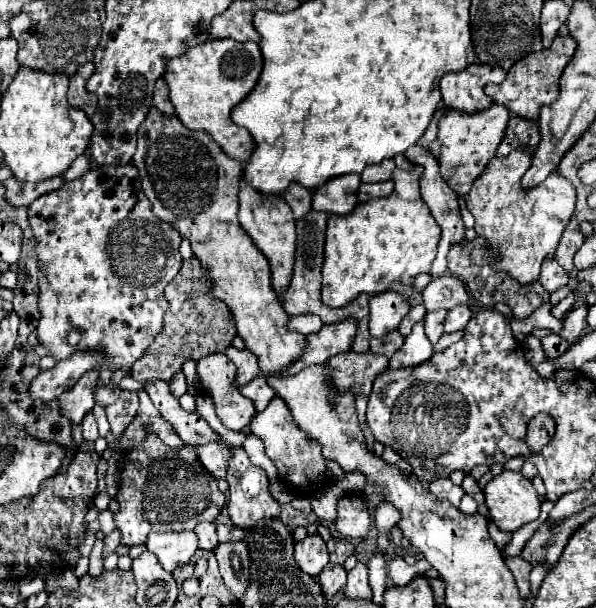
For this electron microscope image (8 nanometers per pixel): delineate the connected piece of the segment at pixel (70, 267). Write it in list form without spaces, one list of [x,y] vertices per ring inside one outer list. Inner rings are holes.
[[[133,164],[119,168],[97,166],[83,176],[65,182],[59,190],[43,194],[29,204],[29,224],[37,238],[39,258],[39,342],[57,360],[71,356],[75,350],[103,348],[113,370],[117,366],[129,368],[163,328],[163,316],[169,308],[163,290],[175,278],[183,262],[179,256],[181,236],[151,212],[151,202],[141,190],[137,168]],[[73,328],[81,334],[77,346],[67,342],[67,334]]]

